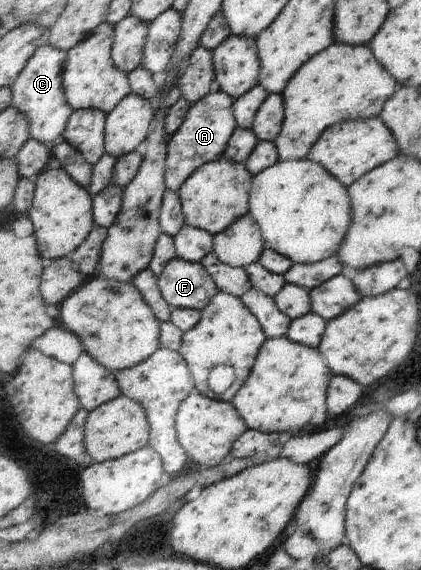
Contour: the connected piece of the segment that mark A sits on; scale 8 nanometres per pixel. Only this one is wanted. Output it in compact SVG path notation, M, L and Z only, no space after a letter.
M213 90L208 97L193 104L185 123L179 132L172 136L167 158L166 186L179 193L179 190L188 182L201 166L220 158L228 150L235 130L238 128L235 116L236 99L225 92Z

